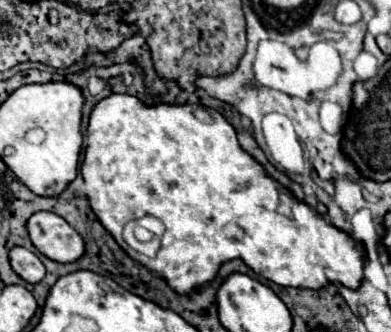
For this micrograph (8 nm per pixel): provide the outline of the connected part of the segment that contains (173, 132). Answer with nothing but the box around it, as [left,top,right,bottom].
[82,94,366,294]

